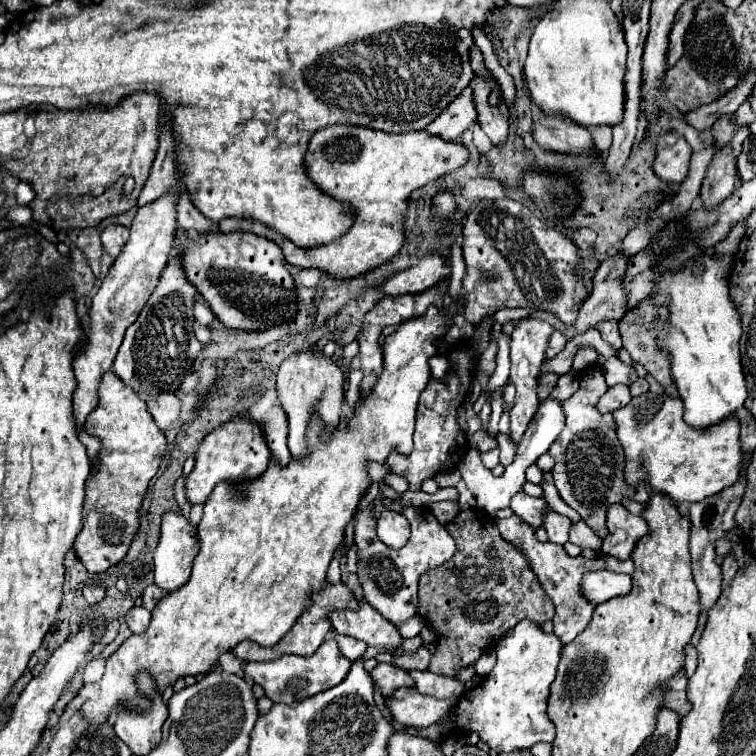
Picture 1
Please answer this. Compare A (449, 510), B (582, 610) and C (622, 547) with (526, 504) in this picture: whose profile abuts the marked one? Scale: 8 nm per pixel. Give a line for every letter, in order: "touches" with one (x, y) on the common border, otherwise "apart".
A: apart
B: touches (524, 521)
C: apart

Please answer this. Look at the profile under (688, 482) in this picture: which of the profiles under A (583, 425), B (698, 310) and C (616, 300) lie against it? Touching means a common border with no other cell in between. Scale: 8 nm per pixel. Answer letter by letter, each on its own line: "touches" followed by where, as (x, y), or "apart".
A: touches (624, 458)
B: touches (694, 426)
C: apart

